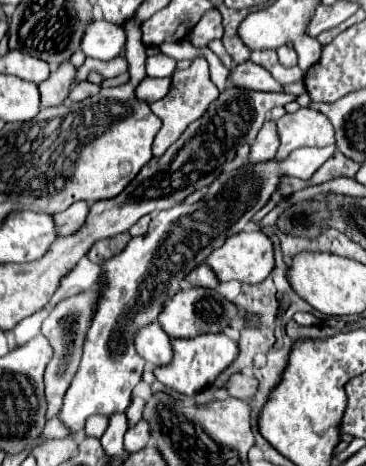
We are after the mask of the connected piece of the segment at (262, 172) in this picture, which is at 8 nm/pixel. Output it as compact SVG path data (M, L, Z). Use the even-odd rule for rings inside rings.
M325 146L325 148L297 148L285 158L283 162L263 162L263 164L253 164L253 166L241 166L231 172L223 172L209 188L209 192L197 202L197 204L177 204L169 210L163 210L153 216L147 234L131 238L125 250L101 264L101 274L99 280L103 284L101 294L99 294L99 304L95 304L93 320L83 344L83 358L77 370L77 376L73 376L69 390L65 392L63 398L63 408L61 408L61 420L71 428L71 432L79 432L85 426L85 420L93 414L115 414L115 412L125 412L129 402L131 402L131 390L135 384L141 380L145 360L137 354L135 350L135 334L145 326L151 324L159 318L161 308L165 308L165 302L171 300L183 286L185 276L197 268L197 264L205 264L209 258L209 252L219 248L229 236L241 232L247 228L251 222L253 214L267 204L267 200L273 196L279 176L289 174L297 176L301 180L309 180L311 174L321 168L321 164L335 154L335 146Z

